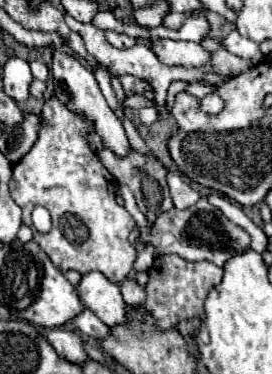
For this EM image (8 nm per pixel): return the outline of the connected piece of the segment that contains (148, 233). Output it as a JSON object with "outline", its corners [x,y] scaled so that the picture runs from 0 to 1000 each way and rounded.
{"outline":[[[438,497],[430,519],[460,535],[467,567],[489,578],[496,599],[511,604],[511,636],[526,647],[555,647],[570,658],[577,679],[651,679],[658,690],[695,695],[695,701],[761,695],[761,701],[783,701],[798,711],[827,711],[827,701],[842,690],[857,690],[857,679],[893,679],[901,668],[923,668],[923,636],[915,636],[915,626],[893,610],[879,610],[857,594],[842,594],[820,578],[820,567],[798,561],[798,556],[783,556],[754,529],[739,529],[724,545],[710,545],[688,561],[629,556],[629,561],[599,567],[577,583],[577,594],[555,610],[540,610],[540,588],[511,567],[482,508],[467,497]]]}

